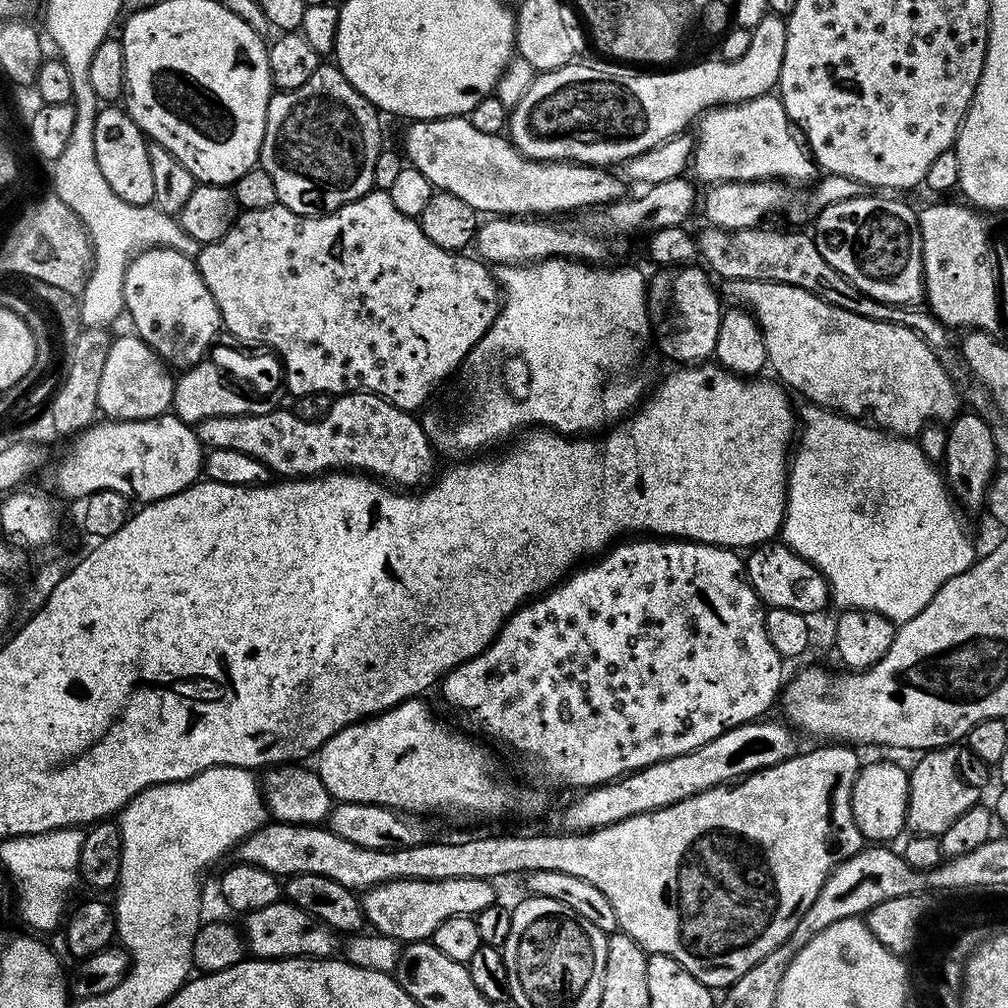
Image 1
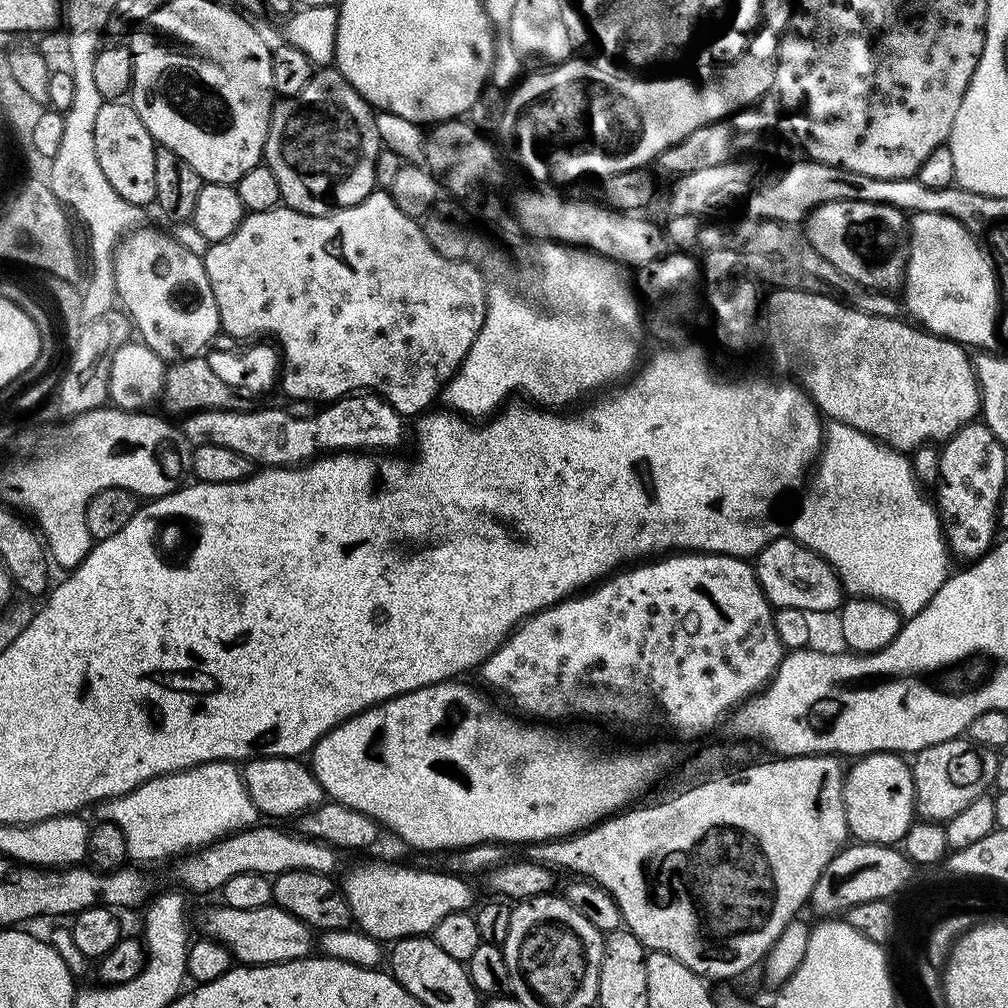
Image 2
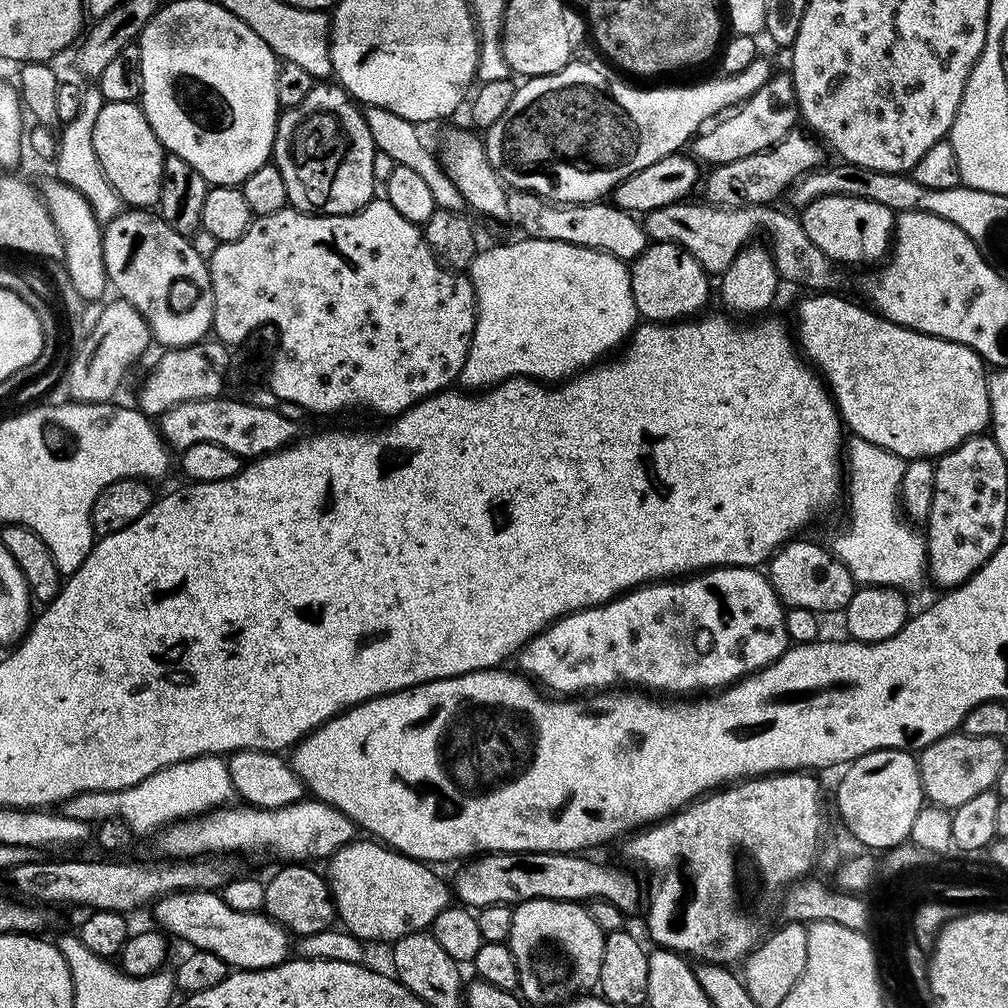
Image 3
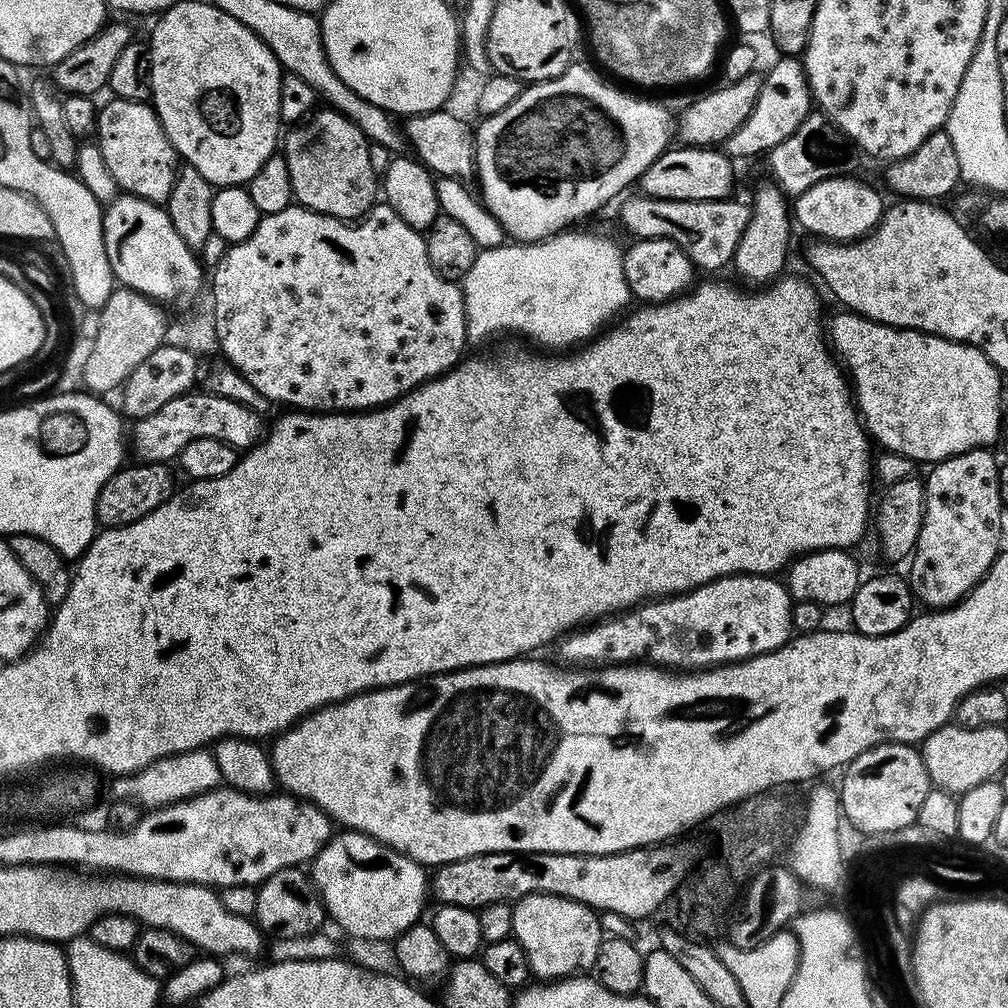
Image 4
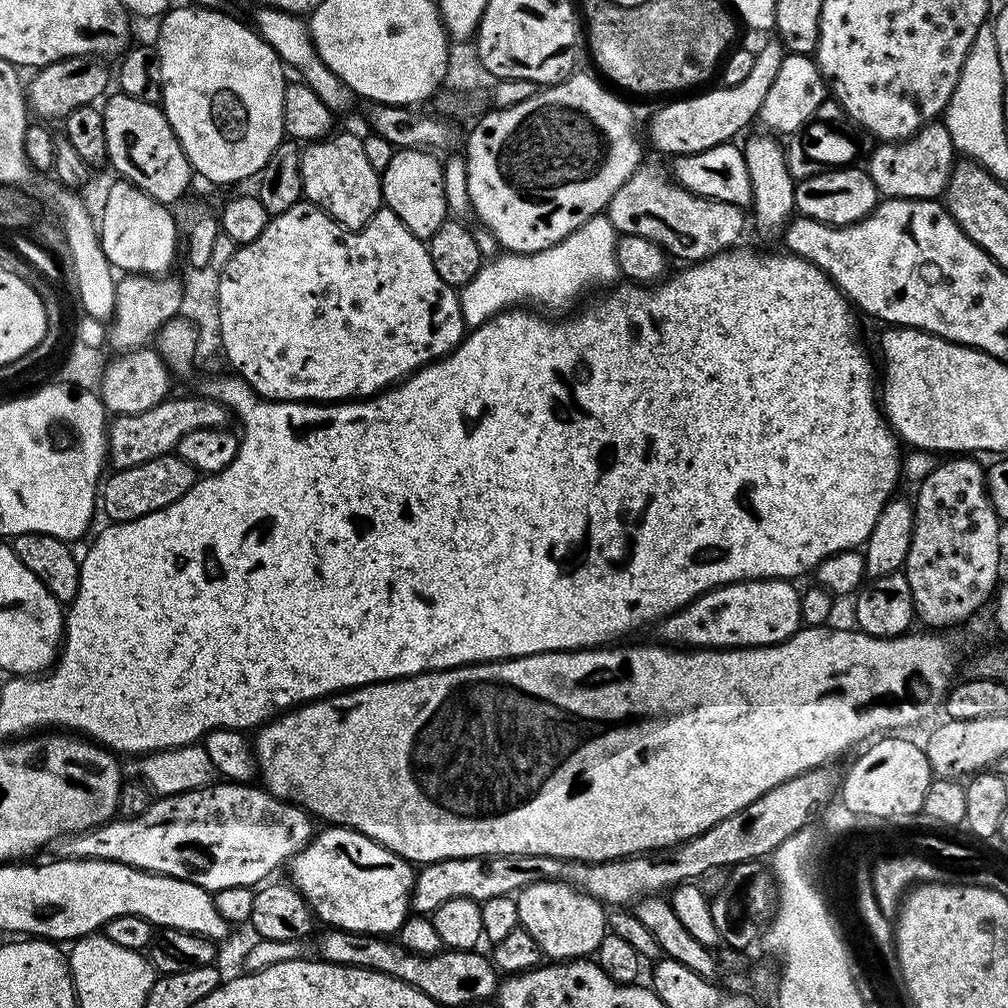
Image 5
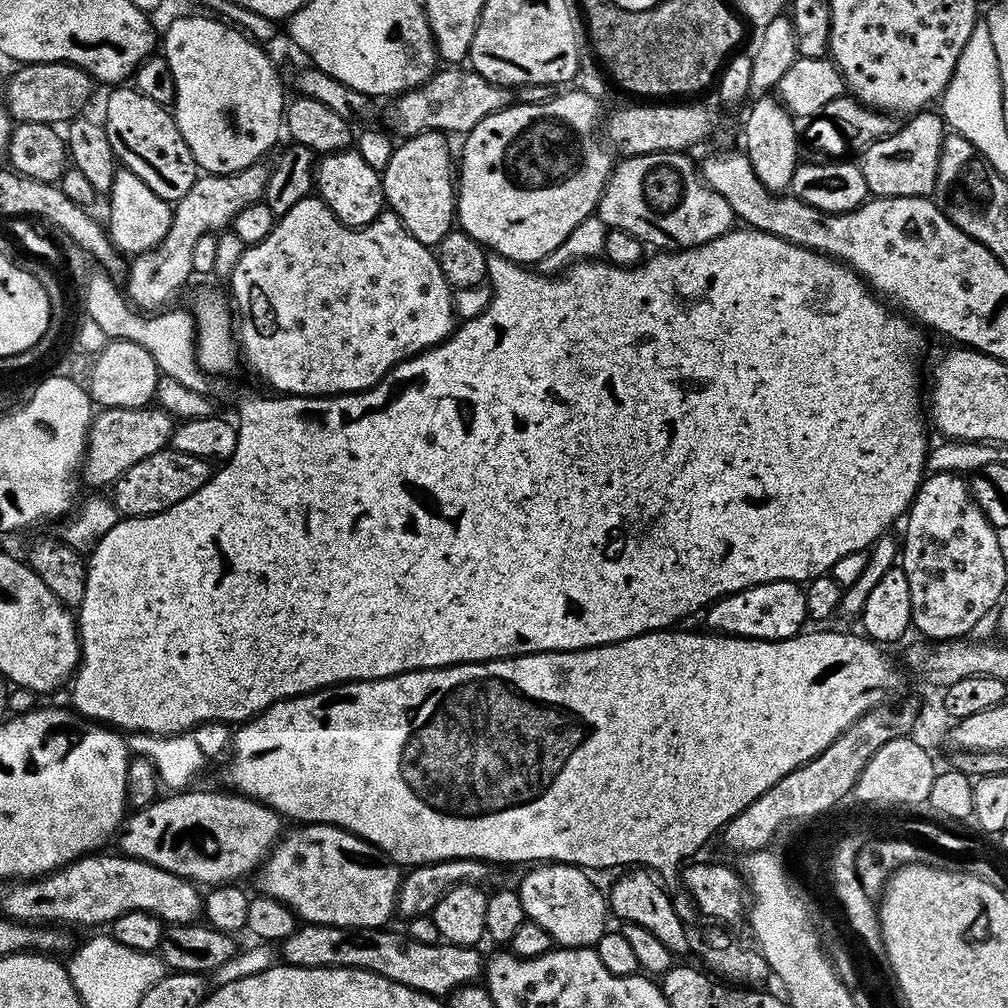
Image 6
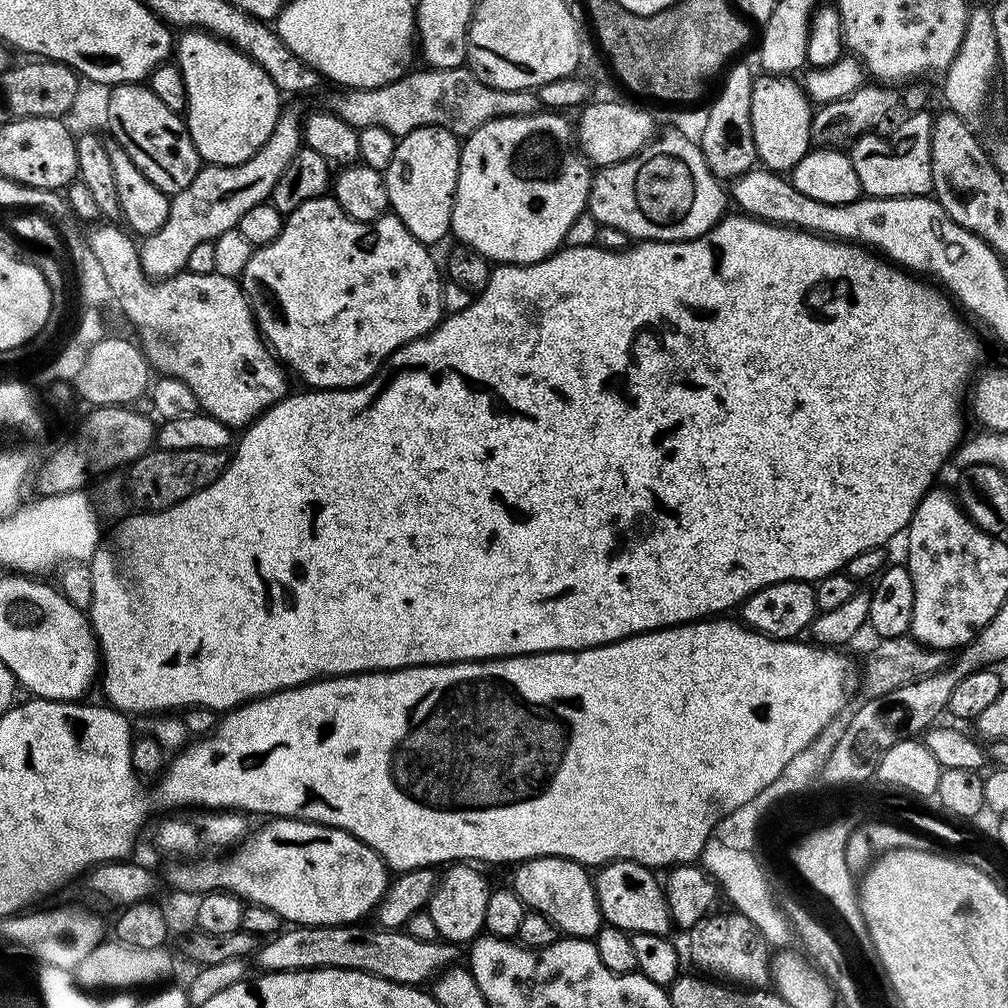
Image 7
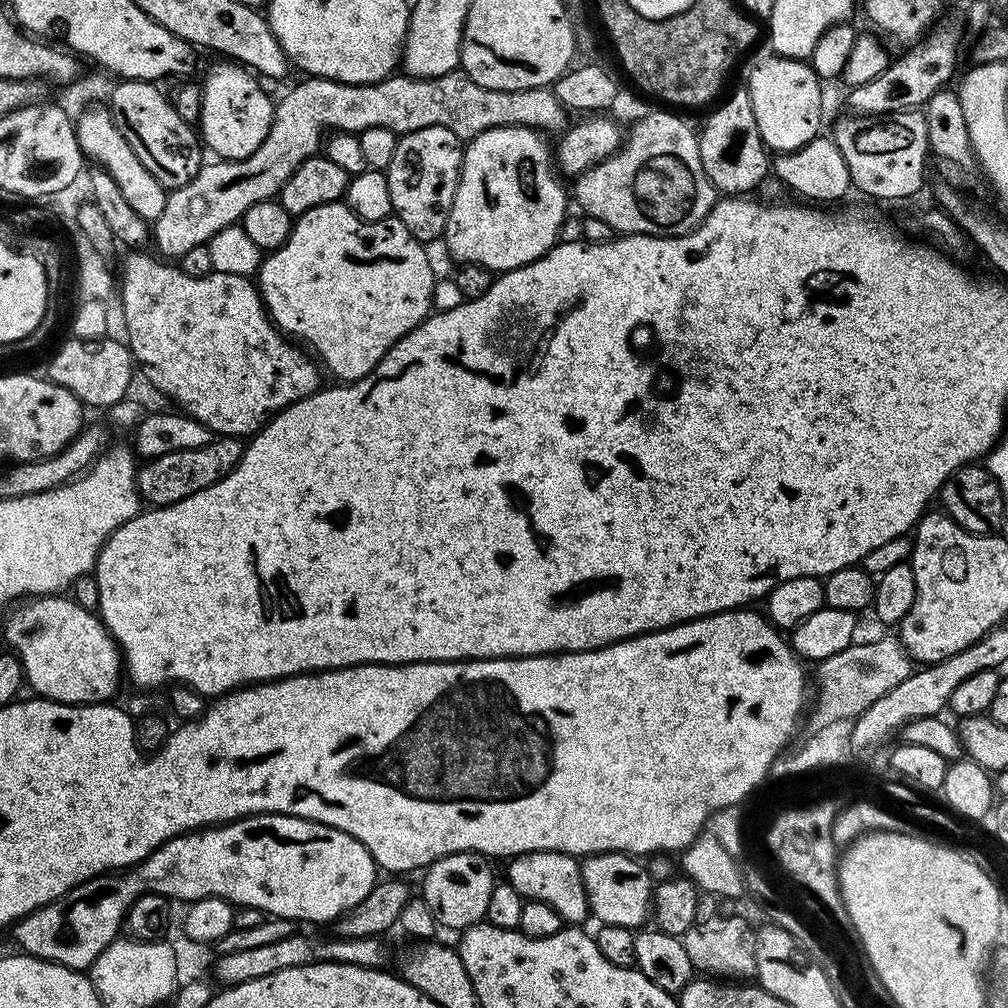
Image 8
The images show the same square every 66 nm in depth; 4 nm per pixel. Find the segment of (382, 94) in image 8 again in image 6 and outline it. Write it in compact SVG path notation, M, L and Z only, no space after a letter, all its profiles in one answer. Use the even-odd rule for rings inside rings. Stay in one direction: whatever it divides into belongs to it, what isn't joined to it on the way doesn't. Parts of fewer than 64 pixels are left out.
M444 66L424 84L395 97L391 101L392 109L388 116L392 119L391 131L400 138L417 136L419 132L466 134L478 126L482 118L490 118L490 114L508 108L513 103L514 92L511 87L490 82L464 66ZM261 162L251 164L249 168L243 168L234 174L225 176L204 174L196 179L194 186L186 190L184 197L175 201L170 230L166 230L166 238L162 238L162 242L158 242L158 246L154 246L148 252L139 252L137 256L131 257L126 268L127 299L140 310L160 310L172 302L167 300L174 299L179 294L180 287L188 279L193 279L190 253L198 243L198 238L211 236L227 229L238 214L238 210L244 210L251 204L261 203L269 171L269 165Z

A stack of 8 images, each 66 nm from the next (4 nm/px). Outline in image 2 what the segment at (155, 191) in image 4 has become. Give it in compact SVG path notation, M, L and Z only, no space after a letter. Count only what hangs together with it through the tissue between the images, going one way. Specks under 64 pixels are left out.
M112 98L104 103L102 110L98 110L98 118L94 121L94 151L98 154L98 166L102 166L106 173L106 182L110 182L126 202L148 206L155 201L154 158L157 147L150 130L146 130L131 103Z

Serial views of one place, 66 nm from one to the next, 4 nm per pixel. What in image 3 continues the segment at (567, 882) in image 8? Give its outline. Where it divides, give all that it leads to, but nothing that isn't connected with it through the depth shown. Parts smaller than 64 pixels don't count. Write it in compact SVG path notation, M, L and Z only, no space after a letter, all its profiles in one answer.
M527 900L526 902L515 905L512 913L514 914L514 926L510 926L510 938L506 943L509 950L514 954L514 962L518 966L518 978L520 979L519 995L523 997L527 1003L529 1000L532 1004L556 1004L556 1006L560 1006L563 1005L565 1000L570 1000L587 993L599 985L600 971L602 970L602 946L604 945L606 933L596 925L594 918L590 915L587 907L585 907L583 903L570 900Z

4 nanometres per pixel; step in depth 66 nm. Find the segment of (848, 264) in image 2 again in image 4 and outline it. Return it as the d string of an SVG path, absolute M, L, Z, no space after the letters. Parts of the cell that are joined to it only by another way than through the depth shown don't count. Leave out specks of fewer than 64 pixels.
M825 175L814 186L807 188L794 200L794 220L813 237L822 240L847 242L859 240L868 235L880 219L884 217L886 200L883 200L874 189L860 180L851 180L848 176Z

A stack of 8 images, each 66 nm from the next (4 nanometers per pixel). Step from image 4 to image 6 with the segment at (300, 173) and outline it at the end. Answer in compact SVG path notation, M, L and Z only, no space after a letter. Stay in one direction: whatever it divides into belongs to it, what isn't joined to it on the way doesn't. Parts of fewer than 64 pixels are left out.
M354 150L327 153L317 163L314 188L324 205L349 228L365 228L385 211L384 182L381 173L368 165Z

